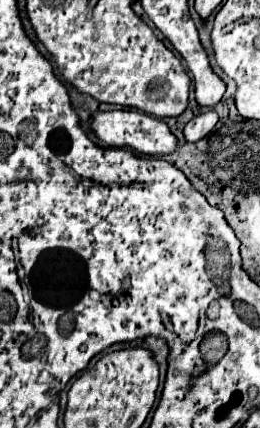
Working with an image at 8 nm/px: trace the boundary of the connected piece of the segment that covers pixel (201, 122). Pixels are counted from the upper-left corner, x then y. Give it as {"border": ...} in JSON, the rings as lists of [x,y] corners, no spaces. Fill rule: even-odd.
{"border":[[[207,111],[207,113],[201,113],[197,117],[193,117],[187,125],[185,125],[185,139],[187,141],[199,141],[203,139],[217,123],[217,113],[215,111]]]}

